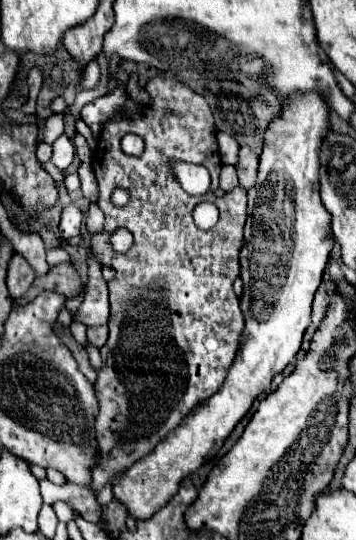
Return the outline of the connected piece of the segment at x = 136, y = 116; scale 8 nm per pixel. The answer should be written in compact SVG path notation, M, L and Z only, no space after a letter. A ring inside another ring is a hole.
M152 77L146 87L144 87L150 95L150 105L146 105L144 109L138 109L138 111L126 111L126 113L116 113L112 115L106 123L104 123L104 129L100 133L100 139L98 139L98 147L96 151L92 153L92 169L96 173L96 179L98 179L98 187L100 187L100 201L98 201L98 207L102 209L102 213L106 215L106 223L102 227L102 231L94 231L90 233L90 241L92 241L92 251L94 255L98 255L98 261L104 263L104 265L110 265L114 271L116 271L116 277L112 281L108 281L108 289L110 289L110 321L108 321L108 327L110 327L110 337L108 337L108 343L100 349L102 353L102 367L98 371L98 379L96 379L96 397L98 397L98 405L100 405L100 411L96 415L96 441L98 441L98 455L96 455L96 465L92 467L92 481L90 481L90 491L94 493L100 493L104 485L110 483L110 479L130 467L134 461L142 459L144 455L148 455L158 441L162 441L198 403L206 401L208 397L212 397L224 383L226 375L228 375L228 369L230 365L234 363L234 357L236 357L236 351L238 351L238 343L240 343L240 333L244 329L244 317L242 317L242 311L240 311L240 301L238 301L238 295L234 293L234 279L240 275L240 263L238 263L238 251L242 247L242 233L244 233L244 223L246 223L246 191L244 187L236 187L232 191L226 193L226 197L218 197L216 199L216 189L220 187L220 169L222 169L222 159L220 159L220 153L218 153L218 129L214 125L214 115L212 115L212 109L210 105L206 103L206 99L202 95L198 95L196 91L192 91L190 87L178 83L178 81L166 81L162 77ZM126 133L136 133L144 139L144 153L142 157L130 157L130 155L124 155L124 151L120 149L120 139L126 135ZM172 161L186 161L186 163L196 163L196 165L204 165L210 175L212 175L212 187L210 191L204 195L204 197L192 197L188 195L178 179L174 177L172 173ZM116 187L126 187L130 193L132 193L132 199L126 207L118 209L112 201L110 201L110 195ZM200 201L216 201L216 207L220 209L220 221L216 223L216 227L208 229L208 231L202 231L194 225L194 219L192 219L192 211L194 207L200 203ZM118 227L126 227L132 235L134 235L134 247L132 251L120 255L120 253L114 253L108 239L110 239L110 233L116 231Z

